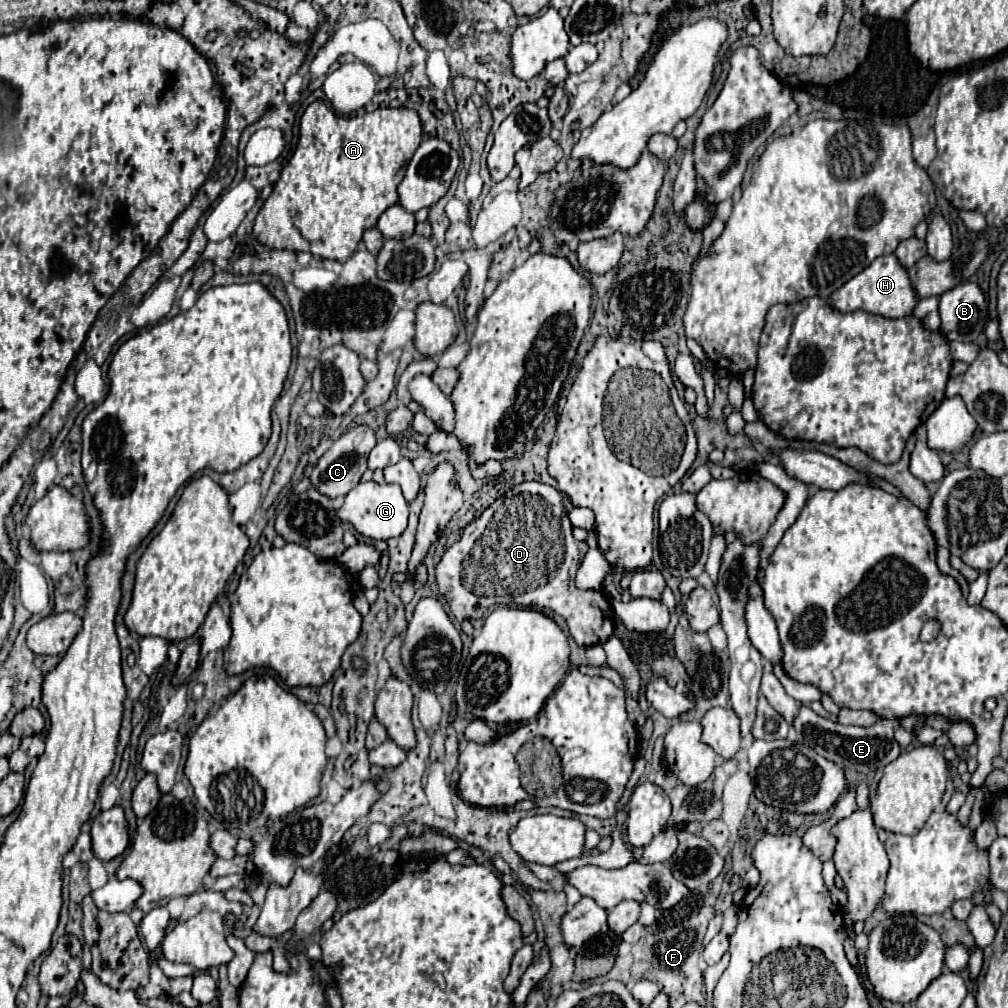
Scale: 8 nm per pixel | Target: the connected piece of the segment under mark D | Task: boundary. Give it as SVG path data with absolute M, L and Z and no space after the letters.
M522 482L500 496L478 518L474 518L462 532L462 538L446 548L436 566L438 592L448 602L458 622L482 618L492 606L518 606L518 608L546 608L562 616L568 624L570 636L582 648L604 644L614 634L614 610L596 590L578 590L574 586L574 572L580 562L580 550L572 538L572 524L562 504L562 494L542 482Z

